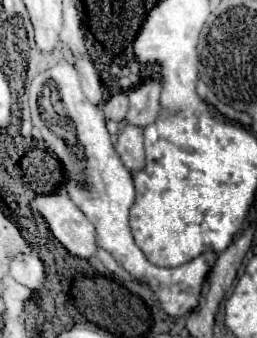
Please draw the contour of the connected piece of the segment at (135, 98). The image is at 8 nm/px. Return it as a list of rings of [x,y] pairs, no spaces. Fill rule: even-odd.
[[[150,78],[144,84],[132,88],[128,92],[130,110],[124,122],[140,124],[140,128],[152,124],[152,120],[156,120],[156,116],[160,114],[158,96],[160,96],[160,82],[156,78]]]

